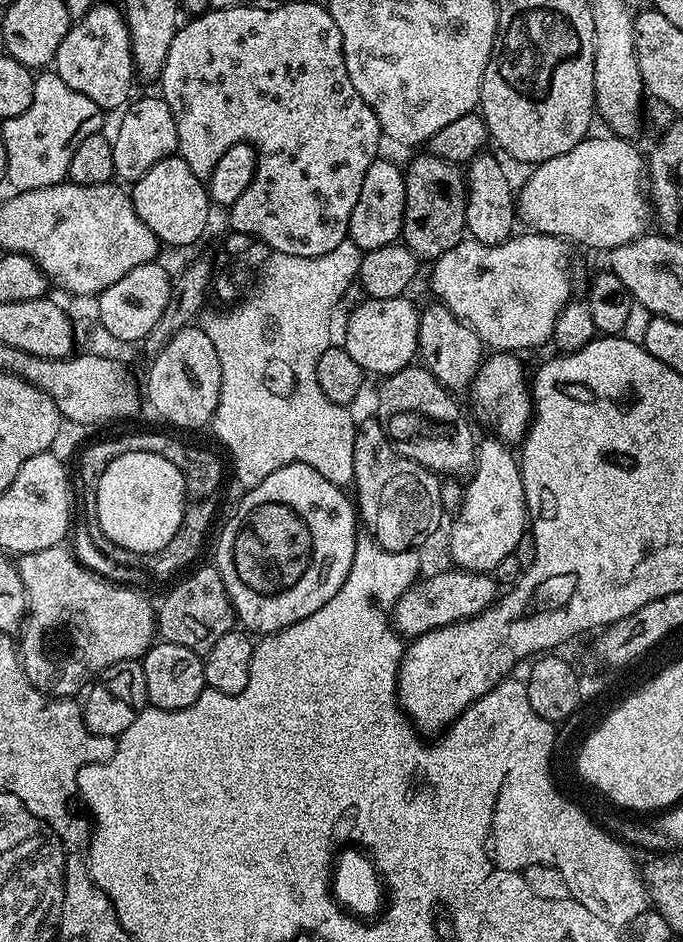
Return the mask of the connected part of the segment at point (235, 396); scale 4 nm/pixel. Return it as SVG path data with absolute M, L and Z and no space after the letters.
M349 239L343 240L338 246L334 246L334 250L330 250L330 254L322 254L321 256L302 258L301 256L291 256L281 252L269 255L269 260L265 262L264 269L260 272L260 285L257 286L256 293L253 296L246 297L244 301L241 299L239 303L232 306L237 306L237 308L232 308L229 312L222 313L221 316L205 315L203 317L203 320L205 319L202 320L204 333L206 338L210 338L210 342L214 342L214 350L218 350L218 366L222 366L222 390L218 394L218 406L215 414L212 415L210 428L211 431L216 431L217 438L228 447L228 452L232 455L232 468L236 471L234 472L234 479L246 489L258 486L258 482L262 482L270 474L274 474L274 470L282 470L282 466L290 466L291 464L310 466L314 470L318 470L318 474L322 474L322 478L341 486L352 484L354 438L356 437L357 421L352 420L351 414L348 413L351 411L345 405L330 402L330 398L326 398L326 394L322 394L322 390L316 381L316 360L322 358L322 354L326 354L328 348L333 347L332 311L337 311L346 288L359 277L361 255L359 246Z

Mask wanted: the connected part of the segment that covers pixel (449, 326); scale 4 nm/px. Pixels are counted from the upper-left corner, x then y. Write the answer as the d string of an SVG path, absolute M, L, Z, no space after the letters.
M432 302L428 309L425 307L421 311L418 326L419 359L423 367L432 372L436 381L449 392L460 394L463 388L464 391L471 389L472 379L480 369L485 352L486 345L478 338L475 330L458 319L443 302Z

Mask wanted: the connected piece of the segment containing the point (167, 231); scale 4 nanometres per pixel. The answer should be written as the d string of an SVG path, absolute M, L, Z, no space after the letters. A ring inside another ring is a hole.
M179 154L154 162L154 166L150 166L150 170L131 185L130 195L138 218L150 226L161 245L184 248L194 243L208 228L210 197L205 181L186 166Z

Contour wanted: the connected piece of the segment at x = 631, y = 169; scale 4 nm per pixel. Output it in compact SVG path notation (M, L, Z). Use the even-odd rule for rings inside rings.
M603 134L589 135L574 150L558 154L546 162L535 165L524 185L519 185L515 193L516 214L525 229L538 232L542 236L559 236L573 245L585 244L588 248L611 250L626 242L636 240L649 231L650 200L646 195L646 160L635 148L631 139Z

